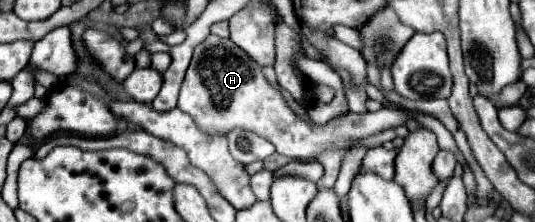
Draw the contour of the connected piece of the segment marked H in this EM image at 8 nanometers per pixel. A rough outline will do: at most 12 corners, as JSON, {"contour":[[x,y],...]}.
{"contour":[[195,46],[177,106],[201,130],[255,130],[291,160],[423,112],[347,112],[325,124],[287,106],[239,46]]}

